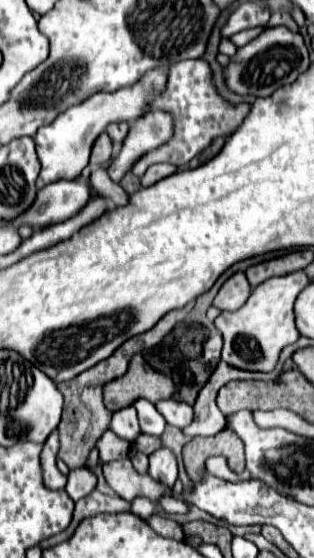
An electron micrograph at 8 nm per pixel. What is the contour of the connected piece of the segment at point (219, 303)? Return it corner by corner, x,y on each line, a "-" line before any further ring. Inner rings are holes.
238,271
224,281
224,285
220,287
220,291
214,297
214,305
222,311
236,311
246,303
250,291
252,291
252,287
250,287
246,275
242,271

